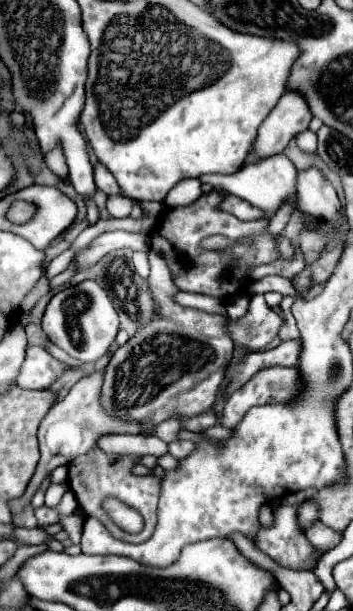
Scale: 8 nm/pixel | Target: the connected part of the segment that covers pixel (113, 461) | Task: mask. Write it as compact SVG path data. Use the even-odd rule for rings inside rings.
M97 445L77 457L69 467L69 485L71 485L71 491L75 493L77 501L79 501L79 507L85 511L85 515L89 517L97 517L117 539L121 541L129 541L129 543L143 543L147 541L153 531L155 531L155 525L157 525L157 499L159 499L159 479L157 477L139 477L139 475L133 475L131 473L131 467L135 465L139 457L119 457L119 455L109 455L109 453L103 453ZM105 497L115 497L119 501L123 501L125 505L129 505L131 509L139 511L143 515L143 521L145 521L145 527L141 533L127 533L127 531L121 531L117 525L113 525L111 517L105 513L103 509L103 499Z

